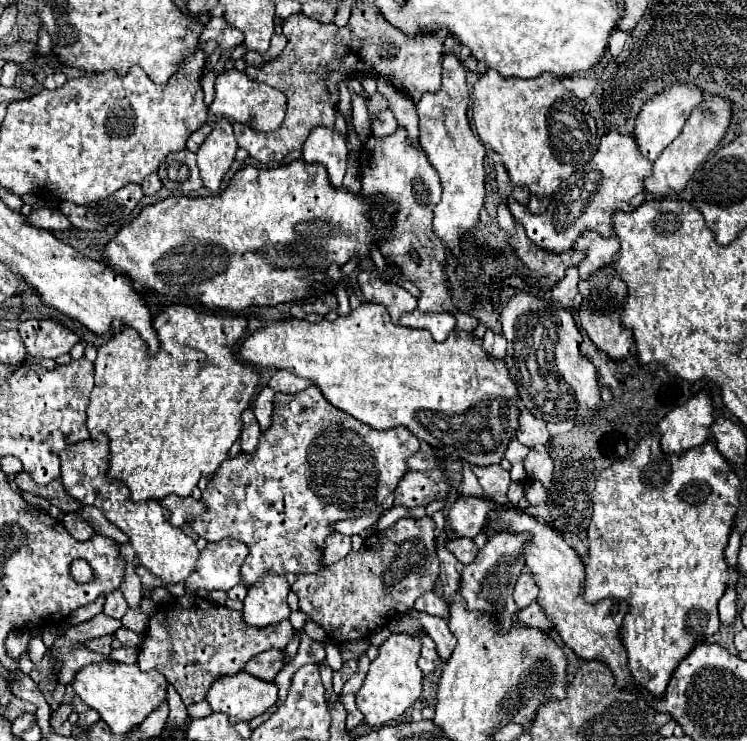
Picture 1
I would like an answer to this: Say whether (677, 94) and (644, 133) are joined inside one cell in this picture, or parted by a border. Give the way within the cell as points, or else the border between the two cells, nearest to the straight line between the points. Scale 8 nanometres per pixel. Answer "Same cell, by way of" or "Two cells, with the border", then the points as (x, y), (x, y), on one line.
Same cell, by way of (656, 113)

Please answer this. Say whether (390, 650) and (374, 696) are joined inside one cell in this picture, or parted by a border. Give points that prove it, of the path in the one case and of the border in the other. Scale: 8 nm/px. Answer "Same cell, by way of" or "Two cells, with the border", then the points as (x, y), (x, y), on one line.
Same cell, by way of (380, 692)

